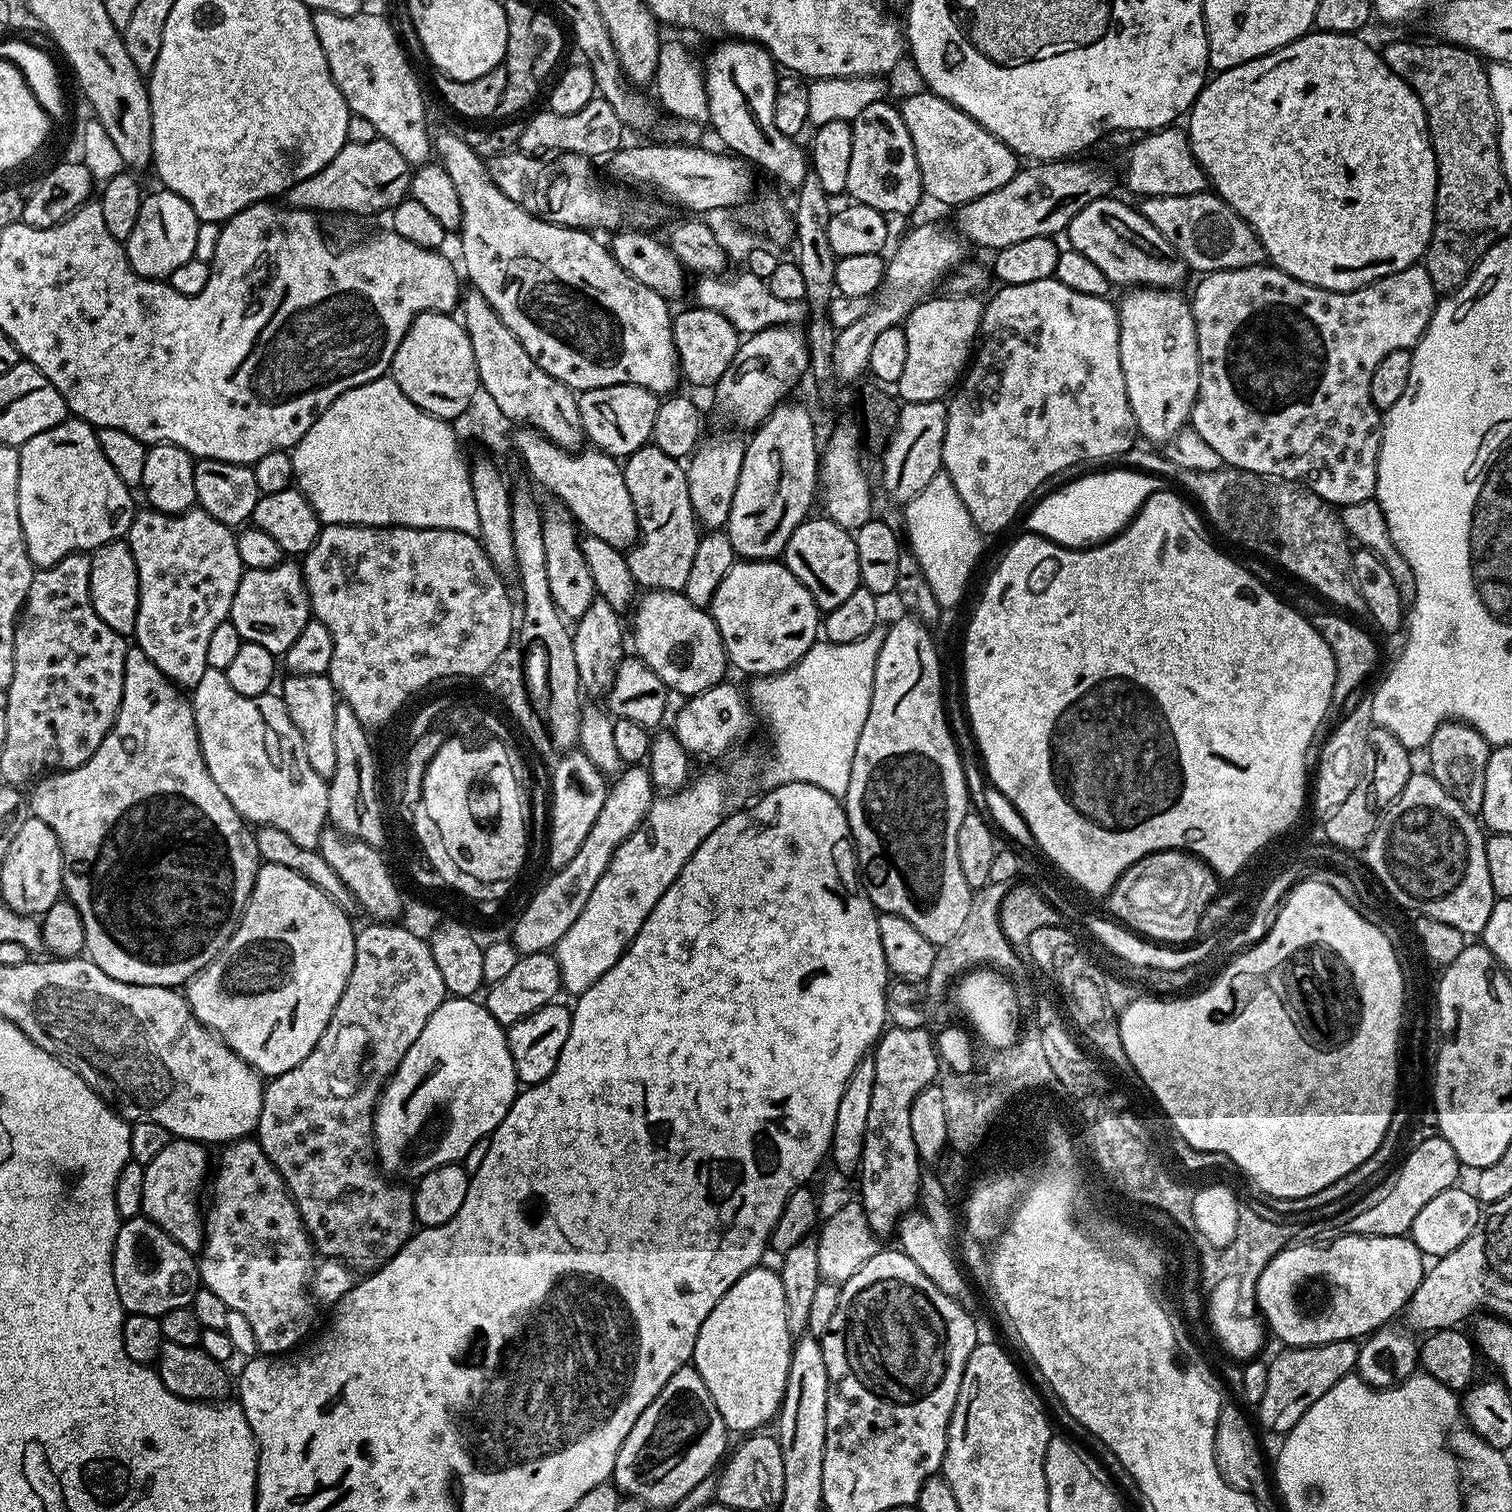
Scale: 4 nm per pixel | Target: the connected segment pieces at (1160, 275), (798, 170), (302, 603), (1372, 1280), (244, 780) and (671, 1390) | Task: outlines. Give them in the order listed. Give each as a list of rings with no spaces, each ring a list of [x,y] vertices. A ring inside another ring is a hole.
[[[1112,199],[1095,200],[1074,214],[1066,229],[1071,251],[1086,254],[1086,258],[1106,274],[1109,285],[1175,289],[1186,273],[1183,258],[1146,222],[1143,211],[1136,209],[1135,212],[1130,205]]]
[[[729,39],[706,58],[705,88],[708,91],[711,127],[716,127],[723,147],[757,169],[765,168],[780,184],[800,189],[810,170],[810,160],[793,137],[774,126],[774,98],[778,65],[761,44]]]
[[[285,562],[270,570],[250,568],[242,574],[242,578],[238,582],[238,590],[234,590],[234,602],[230,617],[230,622],[238,630],[241,641],[266,646],[266,650],[270,650],[274,654],[282,654],[286,650],[290,650],[290,646],[294,646],[298,634],[302,634],[302,630],[306,630],[311,619],[313,619],[312,603],[308,597],[308,587],[299,563]]]
[[[1347,1234],[1348,1236],[1336,1236],[1329,1244],[1300,1244],[1293,1243],[1284,1248],[1272,1259],[1262,1270],[1256,1287],[1256,1307],[1260,1309],[1261,1317],[1272,1332],[1281,1340],[1281,1345],[1290,1348],[1309,1348],[1326,1342],[1338,1342],[1339,1340],[1356,1340],[1367,1337],[1376,1331],[1377,1328],[1385,1327],[1391,1316],[1396,1316],[1405,1311],[1409,1298],[1418,1290],[1426,1271],[1426,1257],[1418,1250],[1418,1246],[1408,1236],[1362,1236],[1359,1234]]]
[[[208,667],[206,674],[202,674],[202,679],[198,681],[198,686],[190,692],[200,753],[218,790],[226,794],[230,806],[234,806],[236,813],[249,825],[282,830],[282,834],[298,842],[298,846],[319,849],[320,836],[329,823],[328,780],[320,776],[314,766],[310,766],[298,726],[290,722],[290,714],[286,714],[283,699],[279,695],[272,695],[238,694],[238,690],[230,686],[223,668]]]
[[[691,1366],[682,1367],[673,1374],[670,1382],[666,1382],[666,1386],[662,1386],[662,1390],[654,1398],[654,1402],[650,1402],[650,1406],[646,1406],[646,1410],[642,1410],[638,1422],[634,1422],[630,1434],[626,1434],[626,1442],[622,1442],[622,1446],[618,1450],[618,1458],[614,1462],[611,1483],[615,1484],[617,1492],[640,1500],[648,1505],[649,1509],[666,1510],[677,1504],[682,1498],[686,1498],[686,1494],[690,1494],[690,1490],[694,1490],[694,1486],[698,1486],[698,1482],[702,1482],[702,1478],[713,1475],[717,1471],[718,1465],[725,1459],[726,1449],[729,1447],[728,1439],[730,1439],[730,1433],[722,1422],[722,1414],[718,1414],[718,1406],[714,1406],[714,1398],[710,1398],[710,1390],[706,1390],[706,1382],[702,1382],[702,1374],[698,1374],[698,1370]]]

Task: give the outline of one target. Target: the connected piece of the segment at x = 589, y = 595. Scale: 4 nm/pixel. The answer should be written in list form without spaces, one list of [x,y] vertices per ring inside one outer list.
[[[551,502],[544,504],[542,511],[542,542],[546,546],[546,578],[550,582],[550,598],[554,598],[554,606],[565,621],[575,622],[586,614],[586,609],[597,599],[594,578],[590,574],[590,566],[580,549],[581,529],[564,504]]]

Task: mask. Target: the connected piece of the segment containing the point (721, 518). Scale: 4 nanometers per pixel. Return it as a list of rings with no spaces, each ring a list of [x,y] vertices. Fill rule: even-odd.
[[[716,436],[709,444],[701,443],[687,461],[690,506],[694,506],[696,522],[701,529],[720,530],[727,525],[734,490],[738,490],[738,474],[742,474],[744,445],[745,441],[736,436]]]

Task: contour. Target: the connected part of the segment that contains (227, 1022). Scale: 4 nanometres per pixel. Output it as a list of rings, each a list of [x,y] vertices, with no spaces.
[[[261,863],[256,872],[254,890],[250,894],[244,913],[240,915],[240,921],[230,942],[226,942],[222,951],[186,985],[186,999],[190,1010],[196,1015],[198,1022],[202,1022],[211,1032],[221,1036],[226,1042],[226,1046],[230,1046],[230,1050],[234,1050],[234,1054],[238,1054],[238,1058],[245,1060],[254,1071],[260,1073],[261,1077],[281,1076],[286,1074],[286,1070],[294,1070],[294,1066],[298,1066],[298,1062],[302,1062],[302,1058],[306,1058],[306,1054],[310,1054],[310,1050],[314,1050],[318,1038],[322,1038],[322,1034],[334,1014],[334,1006],[338,1006],[338,998],[342,998],[346,978],[350,978],[350,970],[354,966],[354,942],[357,929],[352,928],[352,920],[348,916],[351,915],[345,909],[338,907],[326,893],[318,890],[318,886],[314,886],[314,882],[306,882],[306,878],[302,878],[302,874],[294,874],[294,870],[286,870],[286,866]]]

